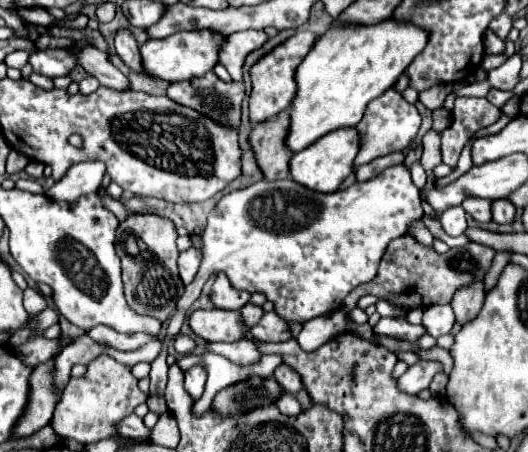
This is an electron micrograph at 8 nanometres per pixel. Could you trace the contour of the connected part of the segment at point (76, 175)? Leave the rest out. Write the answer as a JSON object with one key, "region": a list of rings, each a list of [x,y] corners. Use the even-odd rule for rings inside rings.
{"region":[[[83,160],[81,164],[73,164],[73,168],[69,168],[65,176],[59,182],[55,182],[45,194],[53,200],[75,202],[83,194],[97,192],[103,174],[105,164],[101,164],[101,160]]]}

